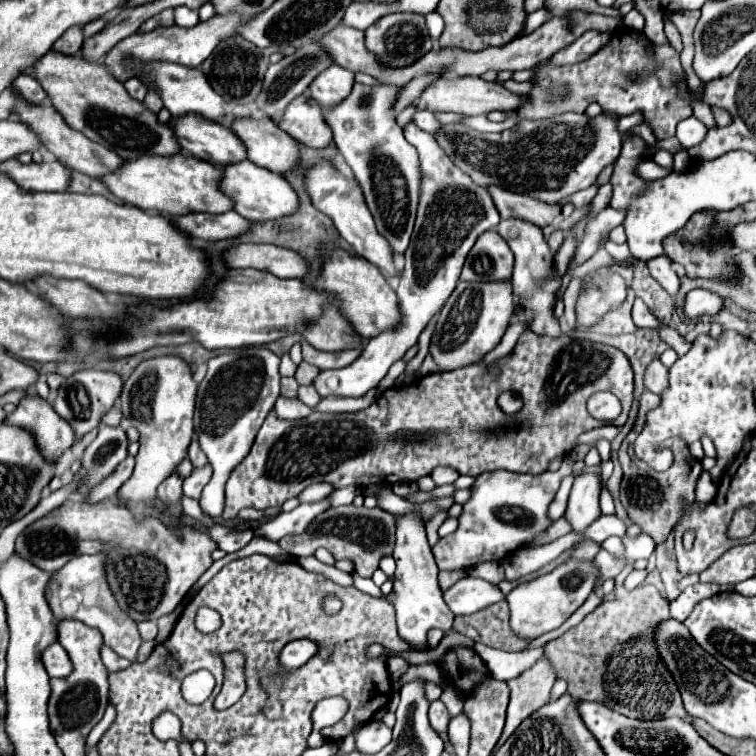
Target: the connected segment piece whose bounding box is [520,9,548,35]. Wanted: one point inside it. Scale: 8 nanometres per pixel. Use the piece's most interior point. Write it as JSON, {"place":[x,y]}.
{"place":[534,20]}

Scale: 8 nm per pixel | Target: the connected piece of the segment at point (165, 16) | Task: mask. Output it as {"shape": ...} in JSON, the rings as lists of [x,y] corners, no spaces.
{"shape":[[[164,9],[162,13],[150,17],[148,21],[144,21],[138,29],[138,33],[146,33],[146,31],[154,31],[156,27],[172,27],[174,25],[174,13],[172,9]]]}

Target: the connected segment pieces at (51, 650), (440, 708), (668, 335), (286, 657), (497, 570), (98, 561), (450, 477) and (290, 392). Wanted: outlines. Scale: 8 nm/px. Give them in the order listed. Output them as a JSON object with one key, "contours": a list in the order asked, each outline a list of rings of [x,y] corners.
{"contours":[[[[58,641],[42,653],[42,663],[50,677],[68,677],[72,673],[72,661]]],[[[436,699],[436,701],[430,703],[430,713],[428,715],[430,715],[430,725],[434,727],[436,733],[444,733],[448,729],[450,713],[448,713],[446,705],[440,699]]],[[[672,327],[660,329],[660,337],[662,337],[662,341],[666,341],[678,353],[678,357],[682,357],[682,355],[686,355],[690,351],[690,343]]],[[[298,639],[298,641],[290,641],[282,653],[278,655],[278,665],[282,665],[284,671],[292,671],[302,667],[314,653],[318,651],[316,643],[308,641],[308,639]]],[[[500,561],[478,563],[468,573],[474,575],[474,577],[484,577],[488,583],[500,583],[504,579],[504,567],[502,567]]],[[[96,553],[96,555],[76,555],[74,559],[70,559],[62,569],[50,575],[50,581],[46,585],[46,601],[56,619],[60,621],[76,619],[90,627],[98,627],[104,635],[104,645],[108,645],[120,657],[134,663],[142,639],[136,623],[130,617],[126,617],[122,609],[118,609],[116,597],[106,579],[106,569],[104,569],[106,557],[108,557],[106,553]]],[[[436,467],[430,473],[430,477],[434,479],[436,485],[448,485],[448,483],[454,483],[460,477],[460,473],[456,469],[452,469],[452,467]]],[[[282,377],[282,397],[294,399],[298,395],[298,383],[294,377]]]]}

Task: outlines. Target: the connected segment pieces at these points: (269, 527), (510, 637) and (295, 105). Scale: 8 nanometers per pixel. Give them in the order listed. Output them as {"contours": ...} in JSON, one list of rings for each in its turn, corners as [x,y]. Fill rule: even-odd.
{"contours":[[[[318,501],[312,505],[298,505],[290,513],[280,513],[276,519],[260,525],[254,533],[256,537],[266,537],[270,541],[278,541],[282,535],[304,533],[314,517],[318,517],[324,509],[328,509],[328,501]]],[[[500,601],[494,603],[474,615],[458,615],[454,617],[454,631],[468,633],[468,627],[472,627],[476,633],[480,633],[480,643],[502,649],[502,651],[522,651],[530,641],[518,639],[508,625],[508,603]]],[[[296,97],[282,117],[282,123],[278,123],[282,131],[286,131],[290,137],[294,137],[304,147],[312,149],[324,149],[332,145],[332,129],[326,125],[320,105],[308,97]]]]}

